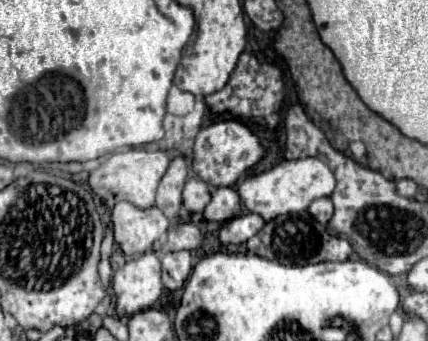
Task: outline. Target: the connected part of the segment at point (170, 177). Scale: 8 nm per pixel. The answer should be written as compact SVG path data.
M176 157L172 159L166 175L162 177L160 185L158 185L158 195L156 195L156 207L168 217L168 219L176 219L178 211L182 207L182 189L186 183L186 161L184 157Z

